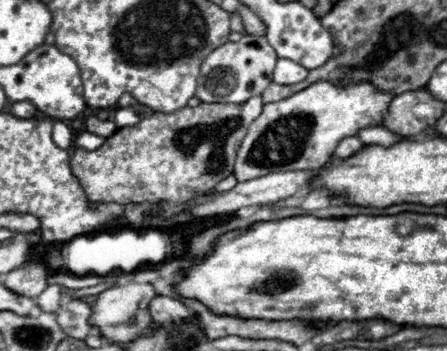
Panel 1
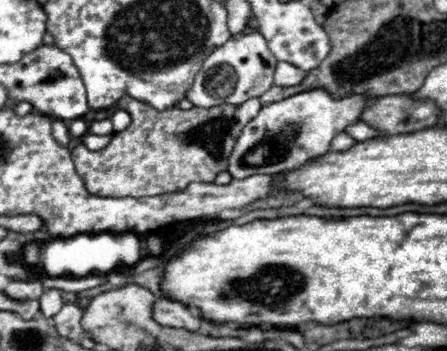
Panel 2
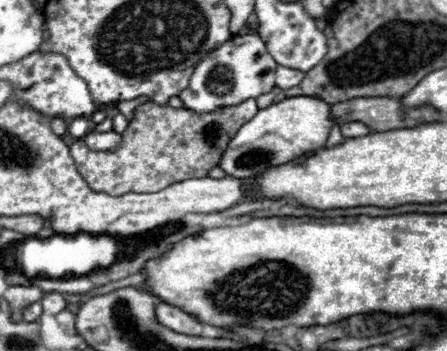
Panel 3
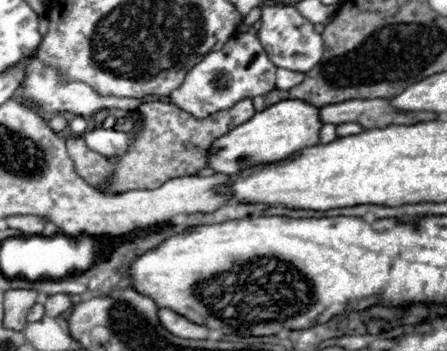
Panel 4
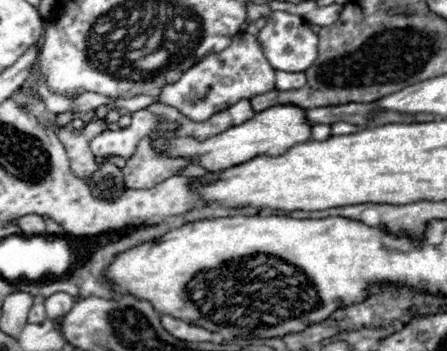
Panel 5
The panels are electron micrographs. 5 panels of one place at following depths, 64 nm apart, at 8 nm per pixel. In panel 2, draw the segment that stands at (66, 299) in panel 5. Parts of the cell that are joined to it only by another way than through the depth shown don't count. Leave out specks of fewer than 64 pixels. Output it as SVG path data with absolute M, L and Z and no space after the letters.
M50 288L40 296L40 310L46 318L52 318L62 306L64 306L64 302L62 302L60 290L56 290L56 288Z

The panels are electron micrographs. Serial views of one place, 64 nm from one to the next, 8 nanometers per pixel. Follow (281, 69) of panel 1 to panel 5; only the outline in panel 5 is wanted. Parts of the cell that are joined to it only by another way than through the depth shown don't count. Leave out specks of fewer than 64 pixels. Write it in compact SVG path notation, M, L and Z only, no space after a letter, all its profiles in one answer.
M284 70L276 72L278 90L294 90L294 88L302 88L304 84L306 84L306 74L302 72L284 72Z

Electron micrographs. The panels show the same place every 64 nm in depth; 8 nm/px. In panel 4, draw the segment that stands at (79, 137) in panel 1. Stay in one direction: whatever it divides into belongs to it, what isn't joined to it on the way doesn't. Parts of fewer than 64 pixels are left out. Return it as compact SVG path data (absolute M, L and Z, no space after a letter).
M94 128L84 134L86 144L104 156L118 156L120 152L126 152L130 144L130 132L118 132L118 130L104 130L104 128Z

